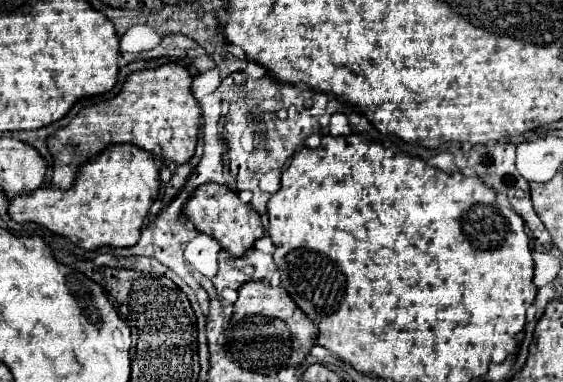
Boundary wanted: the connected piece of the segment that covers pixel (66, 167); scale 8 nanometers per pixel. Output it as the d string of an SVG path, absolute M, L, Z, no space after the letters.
M165 63L155 69L139 69L127 75L115 97L83 107L67 127L47 139L53 157L53 185L69 189L79 165L109 143L133 143L161 157L165 163L187 163L195 153L199 125L201 109L191 95L191 73L185 67Z

